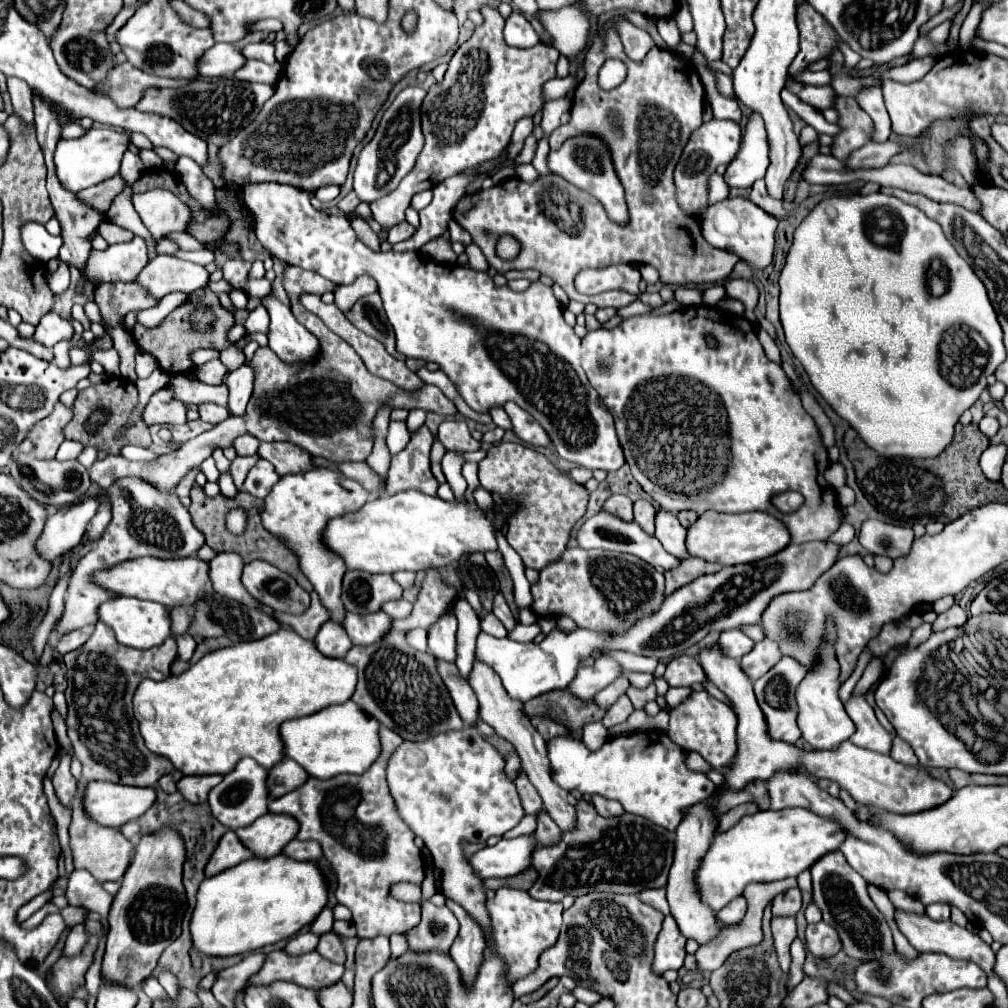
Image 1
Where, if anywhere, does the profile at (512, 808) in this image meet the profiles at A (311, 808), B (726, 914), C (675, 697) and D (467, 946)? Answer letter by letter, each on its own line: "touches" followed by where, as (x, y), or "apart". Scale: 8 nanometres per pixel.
A: touches (392, 796)
B: apart
C: apart
D: touches (470, 915)

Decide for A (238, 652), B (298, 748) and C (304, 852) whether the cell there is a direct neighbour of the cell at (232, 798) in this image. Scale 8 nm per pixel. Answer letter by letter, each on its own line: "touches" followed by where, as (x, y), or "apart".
A: touches (252, 759)
B: apart
C: apart

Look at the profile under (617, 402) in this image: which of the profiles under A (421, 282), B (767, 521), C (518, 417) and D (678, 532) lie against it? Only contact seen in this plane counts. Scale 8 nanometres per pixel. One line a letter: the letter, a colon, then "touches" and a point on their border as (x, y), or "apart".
A: touches (602, 402)
B: touches (753, 510)
C: apart
D: touches (667, 510)

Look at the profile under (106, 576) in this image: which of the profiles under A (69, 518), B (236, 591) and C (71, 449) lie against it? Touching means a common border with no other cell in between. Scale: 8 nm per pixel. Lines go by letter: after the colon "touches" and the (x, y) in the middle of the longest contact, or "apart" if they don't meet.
A: apart
B: touches (209, 577)
C: apart

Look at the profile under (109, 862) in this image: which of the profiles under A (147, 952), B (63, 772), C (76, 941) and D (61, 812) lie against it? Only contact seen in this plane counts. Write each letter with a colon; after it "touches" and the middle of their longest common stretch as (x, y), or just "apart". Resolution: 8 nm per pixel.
A: touches (129, 863)
B: touches (73, 797)
C: apart
D: touches (70, 837)

